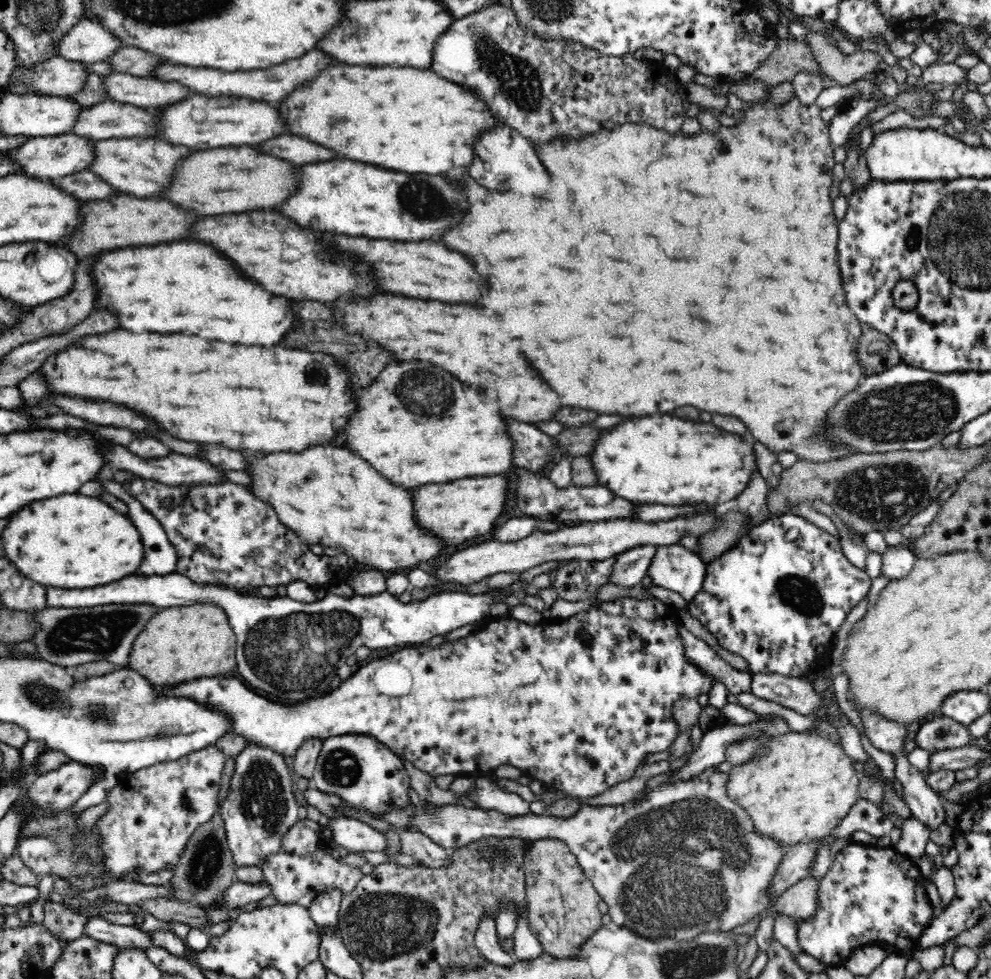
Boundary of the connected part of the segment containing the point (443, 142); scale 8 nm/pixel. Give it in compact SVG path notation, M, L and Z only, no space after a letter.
M328 66L312 82L296 88L280 102L280 118L290 134L334 150L340 158L376 164L398 172L448 172L454 166L472 162L474 140L478 134L498 122L486 112L486 104L462 86L440 78L432 70L416 68L362 68L362 66Z

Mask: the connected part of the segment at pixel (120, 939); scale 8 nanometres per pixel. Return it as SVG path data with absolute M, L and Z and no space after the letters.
M92 918L84 922L84 936L94 938L102 944L114 946L136 946L136 948L152 948L150 936L140 926L114 926L102 918Z

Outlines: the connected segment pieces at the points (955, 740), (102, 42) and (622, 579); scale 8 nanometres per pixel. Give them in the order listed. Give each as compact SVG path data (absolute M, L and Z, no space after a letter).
M948 716L936 718L932 722L924 720L914 728L912 736L912 746L918 746L928 752L938 752L938 750L952 750L968 744L972 740L972 734L966 724L960 724Z
M98 20L76 22L58 42L58 58L80 64L106 62L114 52L122 48L122 42L106 32Z
M644 544L638 548L630 548L624 554L618 556L614 564L614 572L610 578L610 584L624 586L624 588L636 588L640 586L646 576L646 570L650 568L658 548L654 544Z

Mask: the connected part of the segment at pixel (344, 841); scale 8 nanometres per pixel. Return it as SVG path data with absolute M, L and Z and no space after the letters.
M324 814L318 824L322 826L322 830L330 826L334 842L344 846L348 852L358 852L358 854L386 852L386 848L388 848L386 836L382 832L374 830L372 826L368 826L366 822L360 822L360 820L354 820L348 816L332 818L332 816Z

